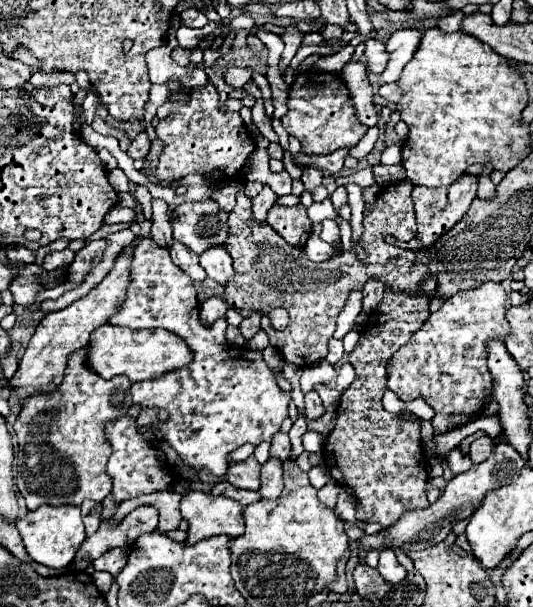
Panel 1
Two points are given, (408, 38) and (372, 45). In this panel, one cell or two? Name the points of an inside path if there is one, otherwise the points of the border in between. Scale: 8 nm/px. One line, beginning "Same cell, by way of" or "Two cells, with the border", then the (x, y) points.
Two cells, with the border (381, 76), (381, 74), (386, 70), (389, 61), (389, 53), (386, 49), (385, 43)

